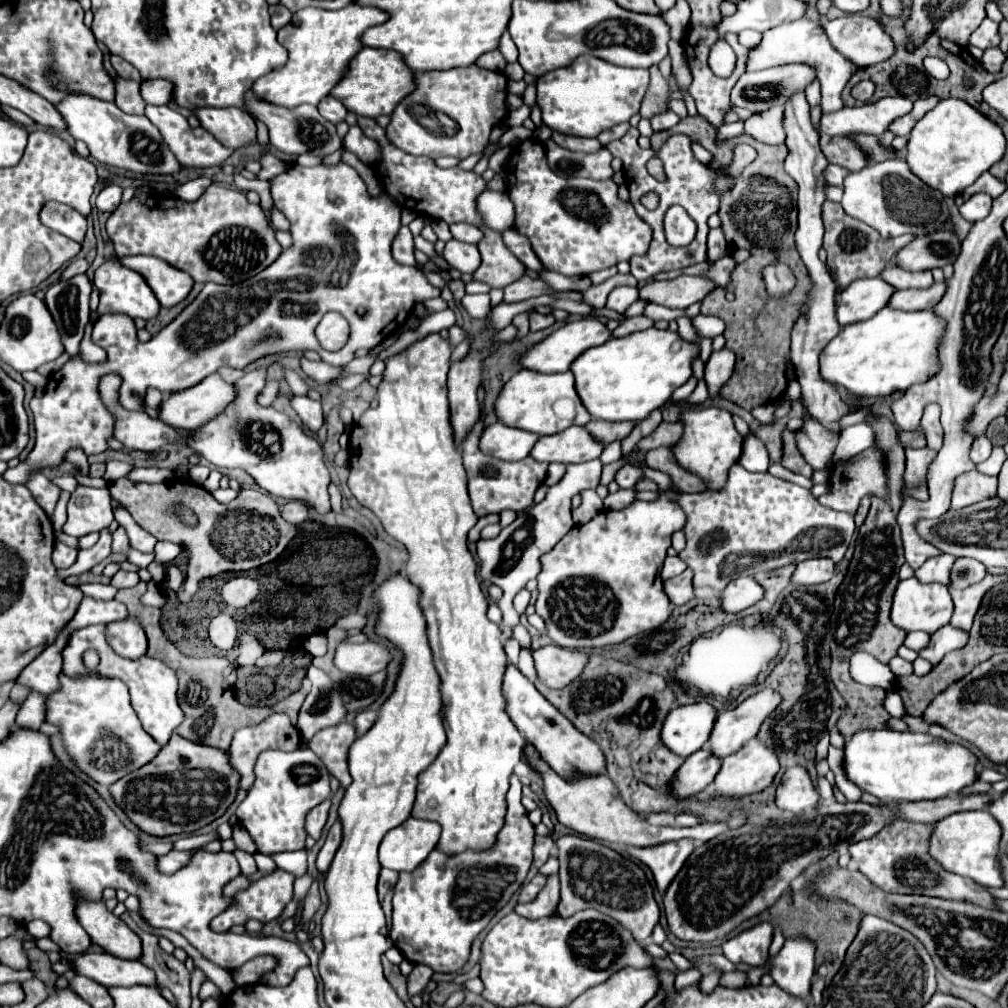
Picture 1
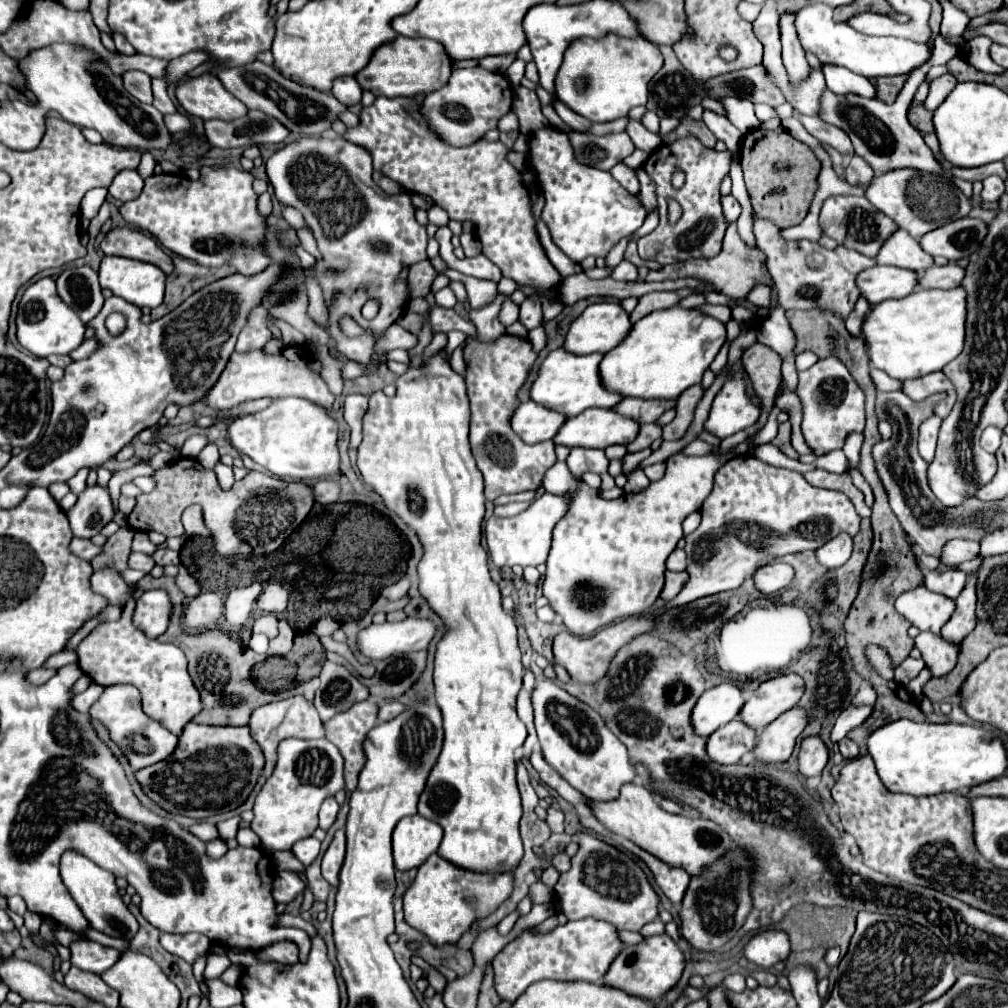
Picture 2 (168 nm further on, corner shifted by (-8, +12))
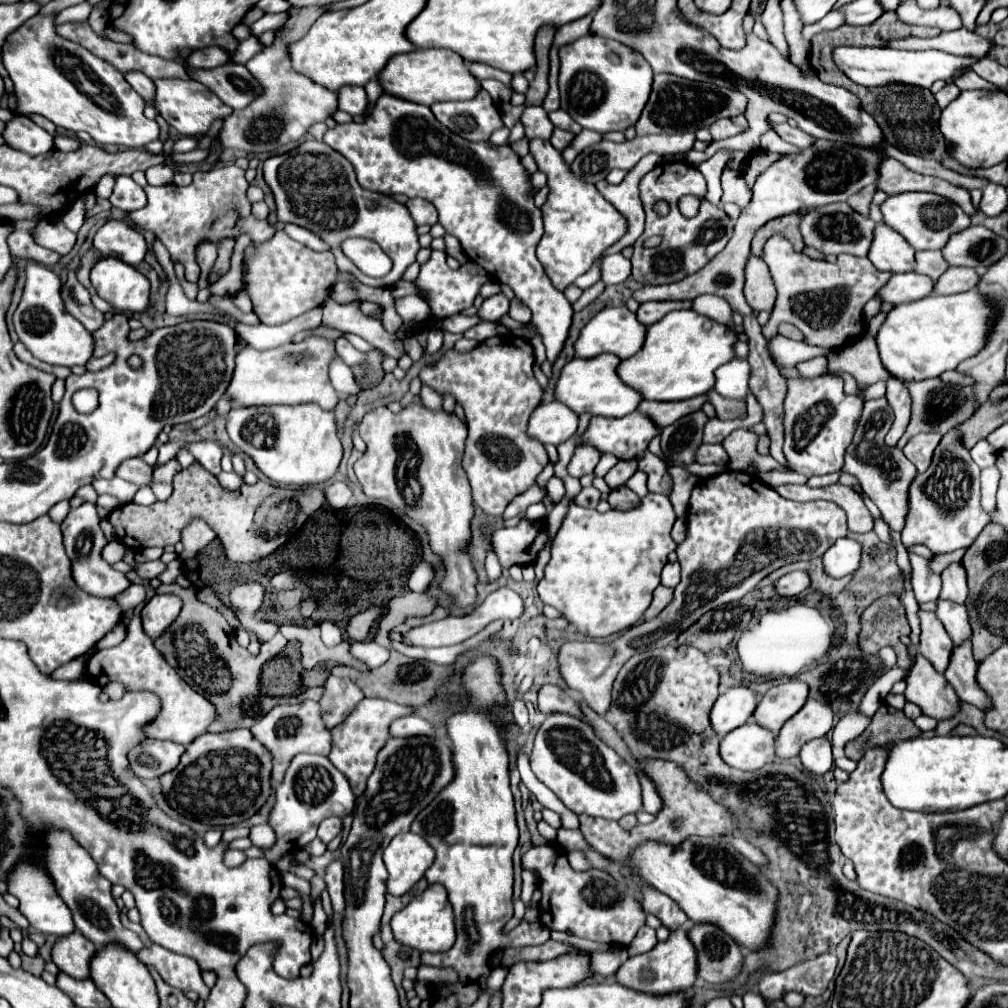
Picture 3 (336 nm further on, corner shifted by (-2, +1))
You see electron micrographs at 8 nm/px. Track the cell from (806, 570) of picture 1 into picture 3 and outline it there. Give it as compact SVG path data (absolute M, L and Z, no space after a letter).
M838 539L826 553L824 553L824 569L830 577L844 577L852 575L860 567L862 545L854 539Z

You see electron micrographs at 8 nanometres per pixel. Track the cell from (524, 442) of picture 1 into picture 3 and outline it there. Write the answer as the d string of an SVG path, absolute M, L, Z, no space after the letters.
M560 401L542 403L528 423L528 435L540 439L540 443L560 445L578 427L578 415Z

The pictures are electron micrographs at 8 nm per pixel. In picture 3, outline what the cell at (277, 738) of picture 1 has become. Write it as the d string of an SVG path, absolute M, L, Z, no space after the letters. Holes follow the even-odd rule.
M302 701L302 703L296 703L294 707L292 705L274 707L272 711L268 711L268 715L264 715L264 719L254 723L250 731L274 755L274 771L272 771L272 785L274 787L278 783L282 783L284 773L286 773L294 755L298 755L298 753L328 755L332 749L332 733L330 733L330 727L324 725L322 715L320 715L320 705L316 701ZM280 723L284 723L284 735L280 731Z

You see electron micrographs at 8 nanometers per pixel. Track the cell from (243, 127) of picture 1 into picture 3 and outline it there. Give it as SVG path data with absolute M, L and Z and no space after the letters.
M156 79L154 85L156 85L156 95L150 105L154 105L154 109L166 119L166 123L170 123L182 135L188 135L188 137L204 135L210 129L210 125L214 123L214 119L224 119L232 113L232 107L222 103L212 91L208 91L208 87L200 85L198 81Z

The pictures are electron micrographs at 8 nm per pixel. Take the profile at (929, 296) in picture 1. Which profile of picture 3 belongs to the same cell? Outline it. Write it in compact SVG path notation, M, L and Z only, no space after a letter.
M950 267L934 285L934 293L938 295L954 295L962 291L970 291L978 285L980 275L970 267Z

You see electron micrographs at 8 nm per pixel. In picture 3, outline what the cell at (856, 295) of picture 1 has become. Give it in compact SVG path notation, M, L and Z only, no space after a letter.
M898 273L892 275L890 281L884 285L884 289L878 293L886 303L898 305L898 303L908 303L916 301L922 297L928 297L934 289L934 281L928 275L920 273Z

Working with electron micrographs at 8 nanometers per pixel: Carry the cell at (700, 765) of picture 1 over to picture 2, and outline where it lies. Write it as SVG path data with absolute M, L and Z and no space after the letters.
M734 718L726 726L718 728L706 740L708 756L718 764L736 764L744 754L752 752L756 742L756 732Z

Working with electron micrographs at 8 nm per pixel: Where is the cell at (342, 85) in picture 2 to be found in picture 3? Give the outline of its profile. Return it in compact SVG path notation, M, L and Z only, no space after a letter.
M342 87L338 91L338 109L350 113L350 115L362 115L366 111L368 97L364 87Z

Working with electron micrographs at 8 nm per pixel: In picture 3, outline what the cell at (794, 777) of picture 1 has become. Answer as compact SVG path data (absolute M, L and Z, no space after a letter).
M826 737L812 739L802 745L800 749L800 759L802 765L814 773L814 775L824 775L834 763L832 763L832 751L830 751L830 741Z

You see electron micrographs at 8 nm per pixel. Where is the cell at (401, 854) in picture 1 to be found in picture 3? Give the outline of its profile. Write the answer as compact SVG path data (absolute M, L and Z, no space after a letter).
M400 833L384 849L384 863L388 869L386 893L400 897L424 877L424 871L434 863L434 851L420 835Z

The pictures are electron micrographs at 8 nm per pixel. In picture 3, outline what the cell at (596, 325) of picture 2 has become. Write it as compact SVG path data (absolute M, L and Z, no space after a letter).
M626 305L622 307L608 307L602 309L580 333L580 339L576 341L576 357L596 357L600 353L614 353L620 355L620 359L628 359L630 355L638 353L644 345L648 327L642 325L636 319L636 313L632 313Z

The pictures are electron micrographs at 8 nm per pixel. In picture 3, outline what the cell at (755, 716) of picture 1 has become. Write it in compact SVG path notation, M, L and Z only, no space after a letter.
M790 679L788 683L770 687L754 711L754 721L778 733L782 725L804 707L806 699L808 685L798 679Z

